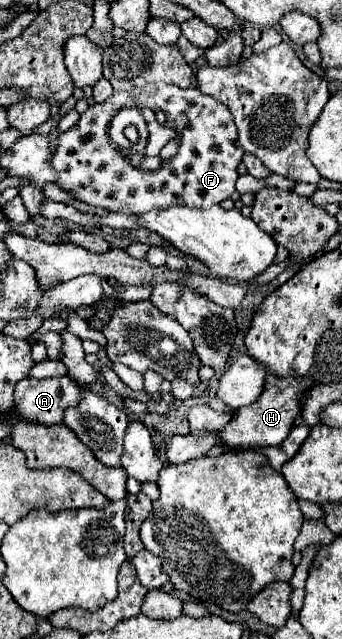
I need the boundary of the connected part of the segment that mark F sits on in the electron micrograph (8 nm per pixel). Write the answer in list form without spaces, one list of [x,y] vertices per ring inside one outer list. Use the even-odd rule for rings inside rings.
[[[149,84],[139,90],[139,108],[147,106],[165,112],[169,126],[173,126],[179,136],[177,154],[157,172],[131,166],[109,138],[109,122],[125,106],[137,106],[133,94],[115,92],[107,102],[89,106],[79,122],[59,136],[53,168],[59,172],[61,188],[89,206],[123,214],[143,214],[153,208],[169,208],[175,204],[211,208],[235,192],[235,180],[239,176],[237,166],[243,150],[237,140],[233,118],[221,102],[201,94],[199,88],[183,90],[171,84]]]

